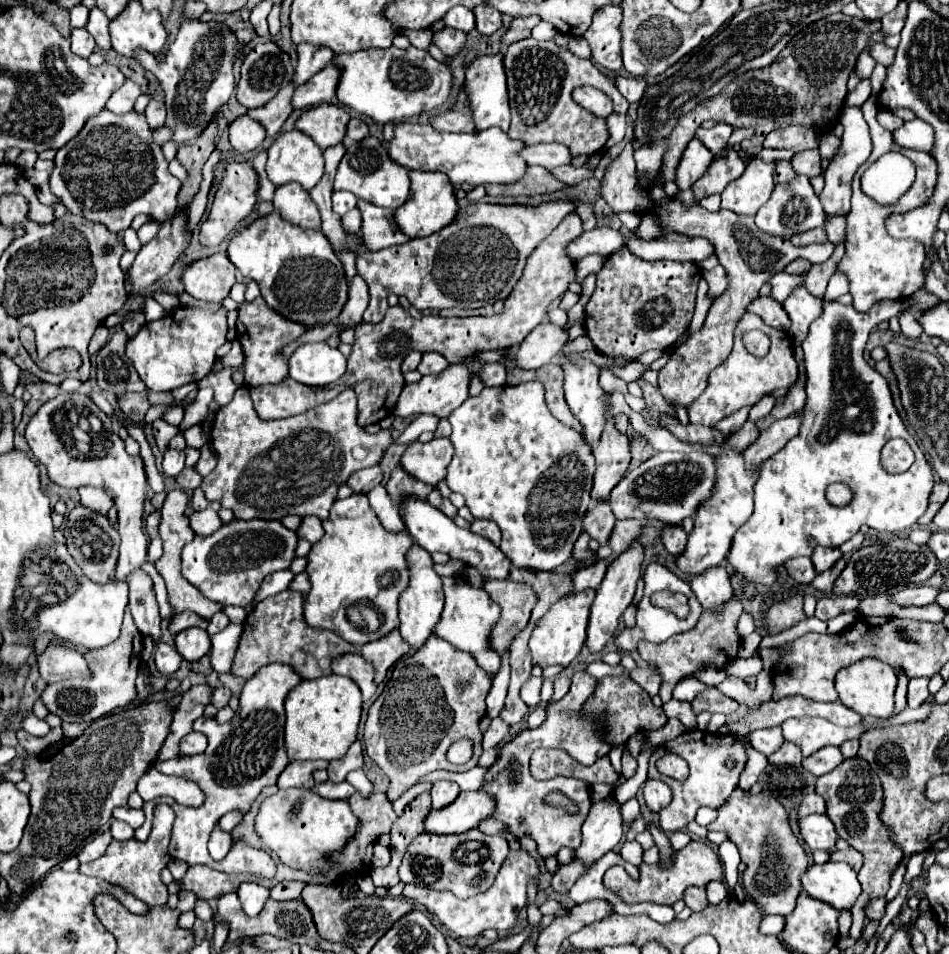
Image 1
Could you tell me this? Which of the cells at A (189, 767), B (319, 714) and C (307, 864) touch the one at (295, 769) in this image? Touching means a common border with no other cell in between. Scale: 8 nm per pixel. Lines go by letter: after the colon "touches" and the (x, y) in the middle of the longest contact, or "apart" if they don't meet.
A: touches (281, 773)
B: touches (310, 760)
C: touches (297, 787)

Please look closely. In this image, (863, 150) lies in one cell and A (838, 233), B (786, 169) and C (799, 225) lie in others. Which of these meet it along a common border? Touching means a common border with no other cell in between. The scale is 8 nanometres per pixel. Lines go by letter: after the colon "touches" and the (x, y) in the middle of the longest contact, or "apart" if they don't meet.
A: touches (835, 216)
B: apart
C: touches (822, 205)

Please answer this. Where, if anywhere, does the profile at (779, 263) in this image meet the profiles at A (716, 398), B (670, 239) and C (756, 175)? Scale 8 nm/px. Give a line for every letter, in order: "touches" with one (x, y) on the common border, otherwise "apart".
A: touches (723, 361)
B: touches (694, 237)
C: touches (736, 212)

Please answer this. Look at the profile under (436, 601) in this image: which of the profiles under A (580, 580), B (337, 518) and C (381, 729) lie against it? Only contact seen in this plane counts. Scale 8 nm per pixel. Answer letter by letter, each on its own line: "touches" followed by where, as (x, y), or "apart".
A: apart
B: touches (405, 587)
C: touches (425, 642)

